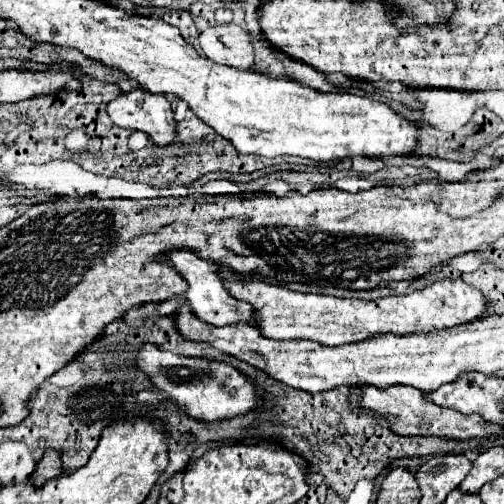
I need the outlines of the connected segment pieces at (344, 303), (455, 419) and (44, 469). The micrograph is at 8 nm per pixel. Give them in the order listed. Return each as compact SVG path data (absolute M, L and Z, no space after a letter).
M263 279L249 281L225 281L227 291L249 303L255 311L253 325L269 339L311 339L327 347L337 347L345 343L357 343L371 339L371 335L409 335L409 333L431 333L439 329L451 329L463 323L471 323L487 315L487 299L475 287L461 279L443 279L427 285L421 291L409 295L393 295L377 301L359 299L339 299L327 295L311 295L289 291L287 287L267 283Z
M357 387L359 395L363 399L363 407L367 411L375 411L377 415L391 415L389 429L397 435L435 435L435 437L451 437L451 439L473 439L473 437L499 437L503 435L503 427L493 425L489 421L483 421L479 415L463 415L455 409L443 409L433 403L429 403L421 391L415 391L415 387L389 387L389 389L377 389L377 387Z
M47 449L43 459L37 463L37 469L33 471L31 475L31 483L35 487L41 487L45 485L49 479L55 479L63 473L63 467L61 467L61 457L55 449Z

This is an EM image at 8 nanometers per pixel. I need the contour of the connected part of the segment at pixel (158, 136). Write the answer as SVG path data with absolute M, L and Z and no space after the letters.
M135 89L111 101L107 113L117 127L143 131L159 147L175 143L175 119L165 95Z

